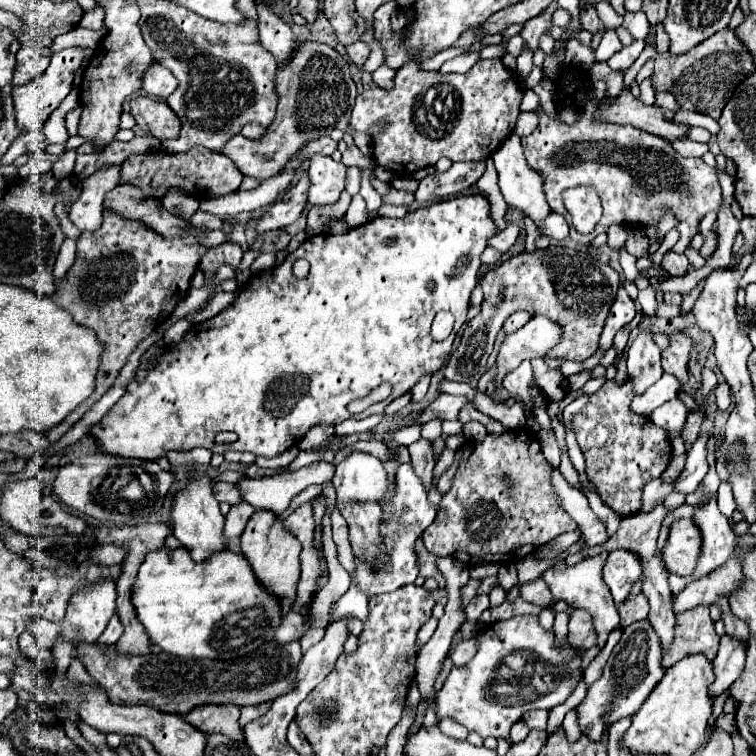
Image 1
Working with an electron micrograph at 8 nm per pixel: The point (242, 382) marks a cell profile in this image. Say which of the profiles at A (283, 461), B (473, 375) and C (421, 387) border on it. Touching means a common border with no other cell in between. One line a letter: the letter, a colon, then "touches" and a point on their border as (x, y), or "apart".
A: touches (277, 455)
B: touches (445, 361)
C: touches (419, 378)

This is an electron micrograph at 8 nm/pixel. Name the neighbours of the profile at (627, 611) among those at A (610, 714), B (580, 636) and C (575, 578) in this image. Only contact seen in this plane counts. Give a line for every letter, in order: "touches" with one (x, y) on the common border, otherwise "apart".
A: touches (634, 623)
B: apart
C: touches (618, 614)

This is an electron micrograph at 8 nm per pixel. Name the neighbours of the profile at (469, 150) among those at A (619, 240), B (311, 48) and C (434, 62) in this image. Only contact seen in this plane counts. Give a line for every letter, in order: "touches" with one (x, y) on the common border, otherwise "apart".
A: apart
B: touches (351, 115)
C: touches (425, 70)

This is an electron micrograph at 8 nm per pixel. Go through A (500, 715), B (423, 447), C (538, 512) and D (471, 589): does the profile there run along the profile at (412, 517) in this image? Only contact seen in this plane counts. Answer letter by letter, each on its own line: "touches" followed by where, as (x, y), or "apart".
A: apart
B: touches (418, 477)
C: touches (430, 524)
D: apart

